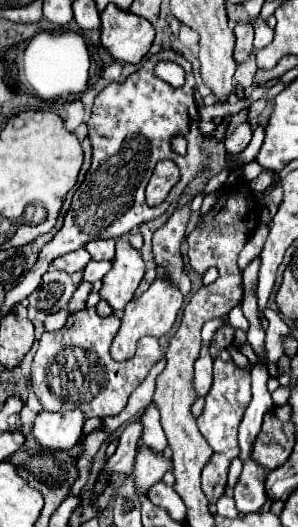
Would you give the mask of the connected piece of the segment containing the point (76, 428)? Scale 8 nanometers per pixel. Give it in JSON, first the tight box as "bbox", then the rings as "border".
{"bbox":[34,408,84,450],"border":[[[76,408],[70,412],[40,412],[34,420],[34,436],[44,448],[70,450],[82,438],[84,414]]]}

